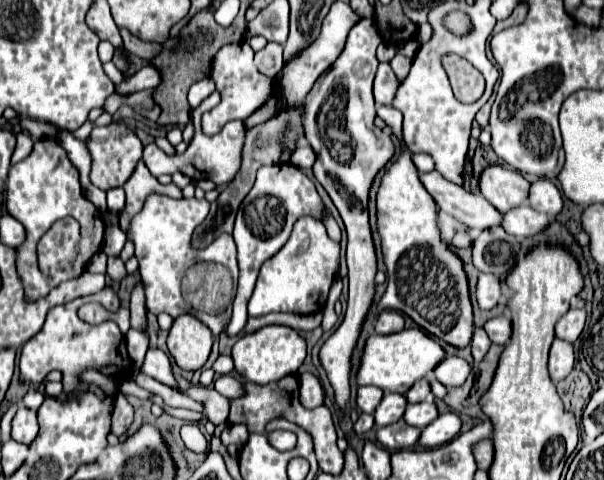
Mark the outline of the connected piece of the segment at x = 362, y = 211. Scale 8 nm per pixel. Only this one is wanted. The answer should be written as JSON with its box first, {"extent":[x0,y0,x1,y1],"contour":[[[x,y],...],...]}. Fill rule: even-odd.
{"extent":[303,20,395,412],"contour":[[[359,20],[345,42],[341,56],[333,62],[325,76],[313,86],[307,94],[305,110],[303,110],[303,132],[307,142],[311,144],[317,160],[313,164],[313,174],[317,182],[327,190],[335,208],[339,210],[345,228],[347,228],[347,266],[349,266],[349,300],[347,312],[341,326],[325,340],[319,352],[321,366],[327,372],[327,378],[335,390],[335,402],[341,412],[349,408],[351,396],[351,360],[361,336],[363,322],[369,316],[375,296],[375,274],[377,274],[377,254],[373,244],[373,234],[369,226],[369,192],[379,170],[387,166],[387,162],[395,154],[395,144],[389,134],[375,126],[375,100],[373,100],[373,78],[379,66],[375,56],[377,46],[381,44],[381,36],[373,20]],[[337,156],[351,156],[351,160],[343,162]]]}

